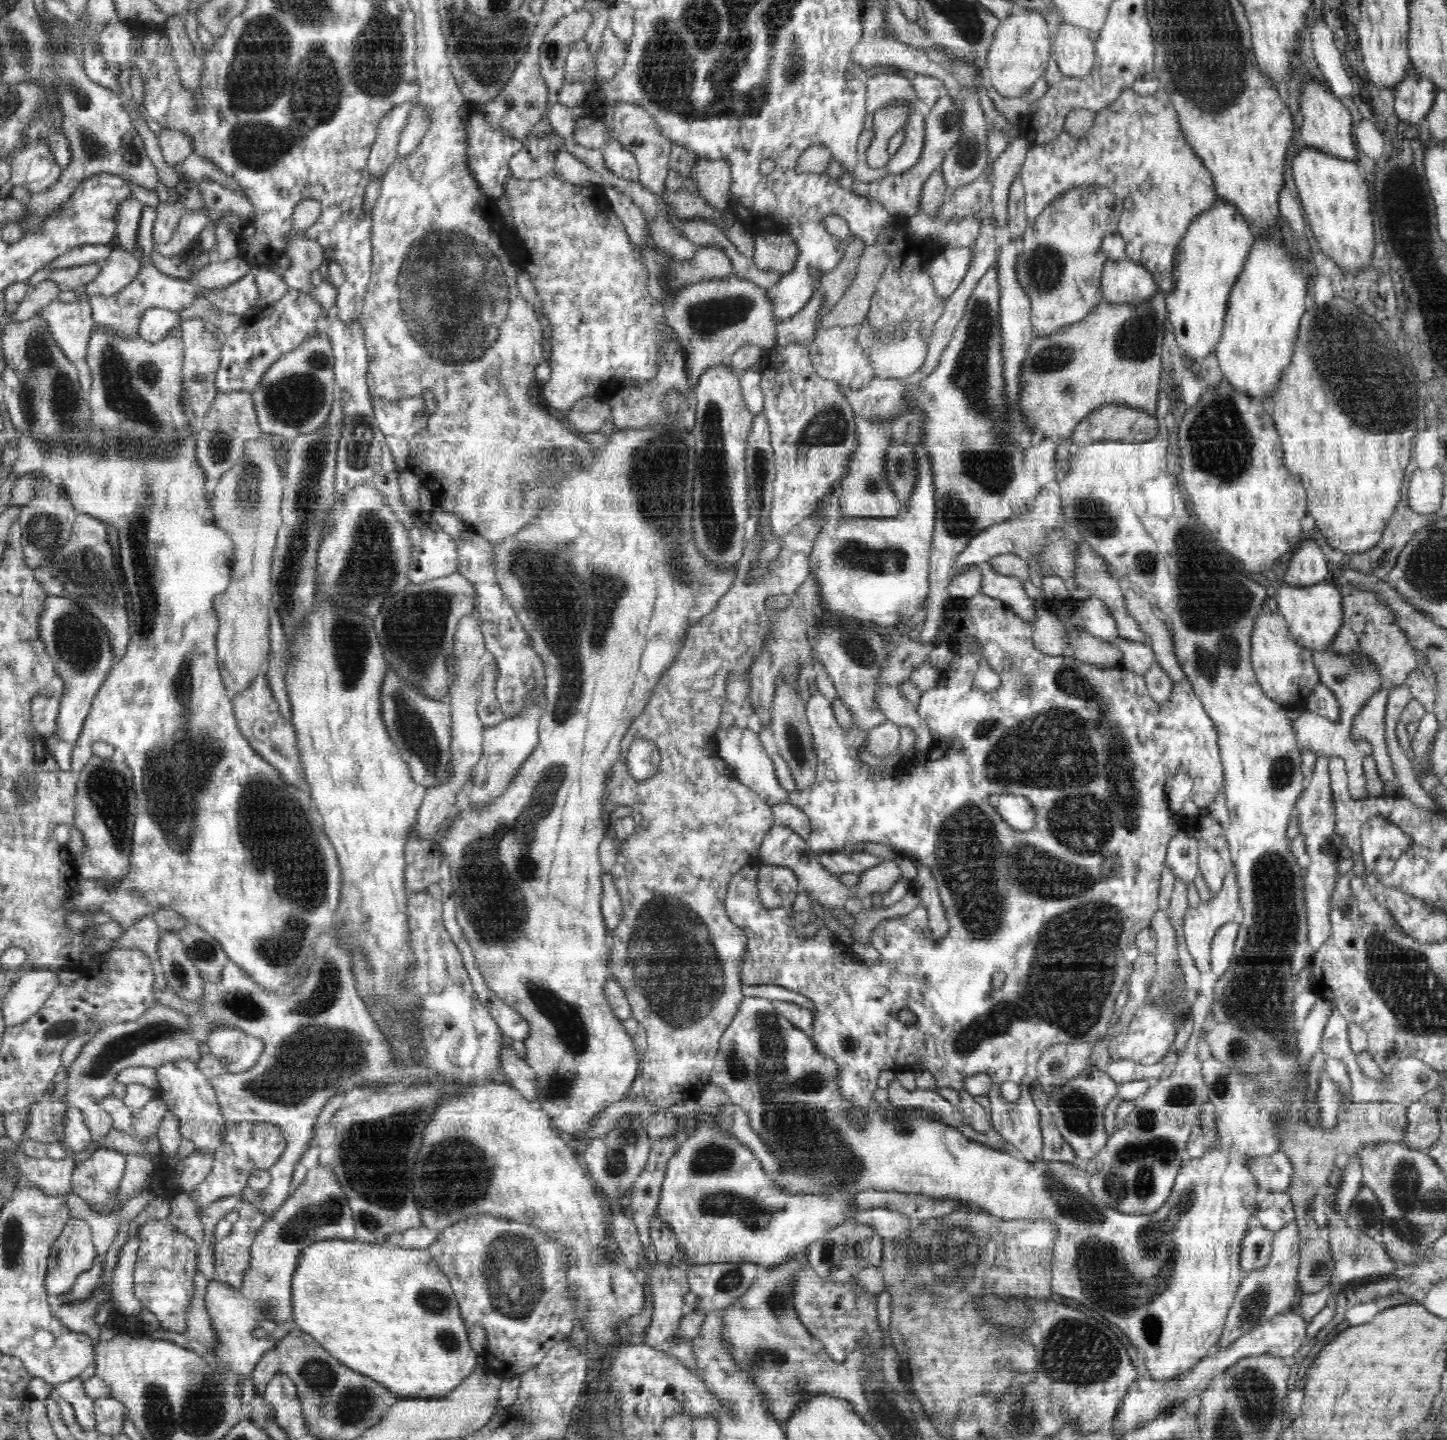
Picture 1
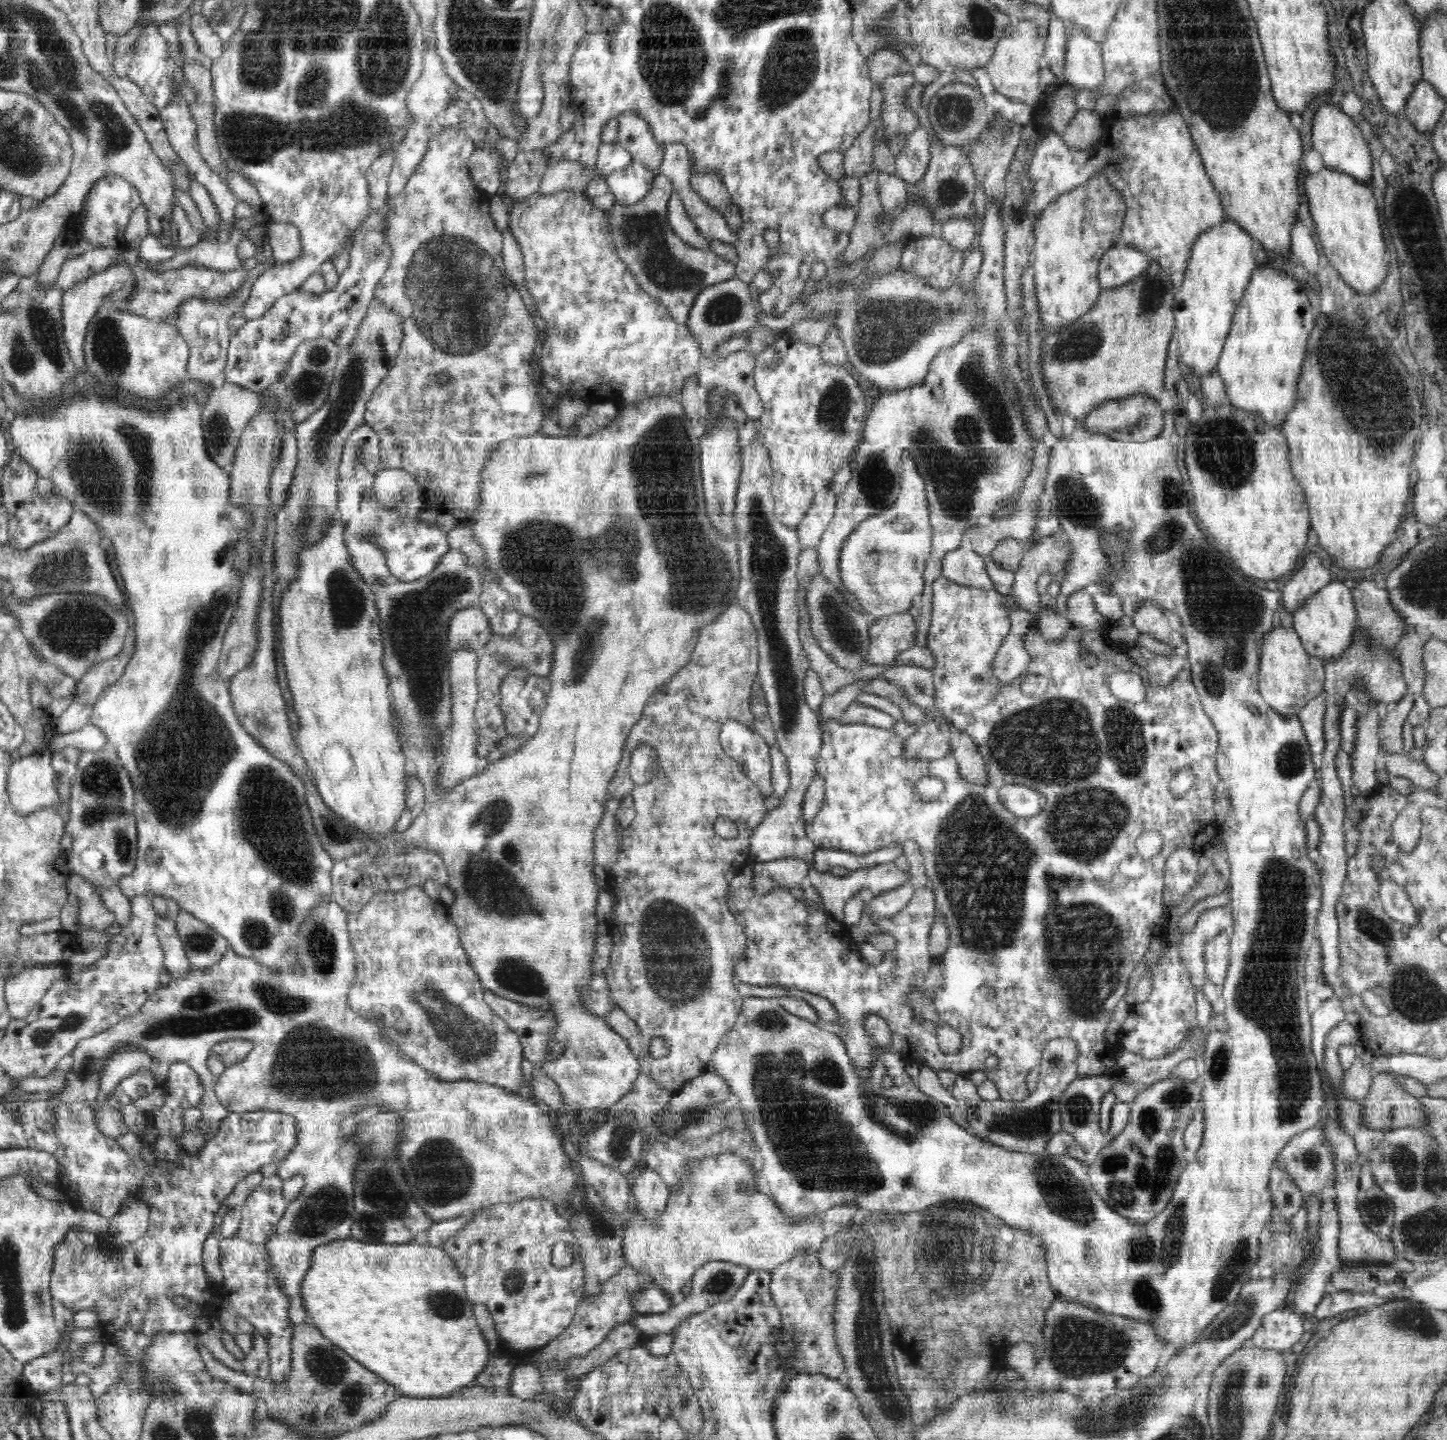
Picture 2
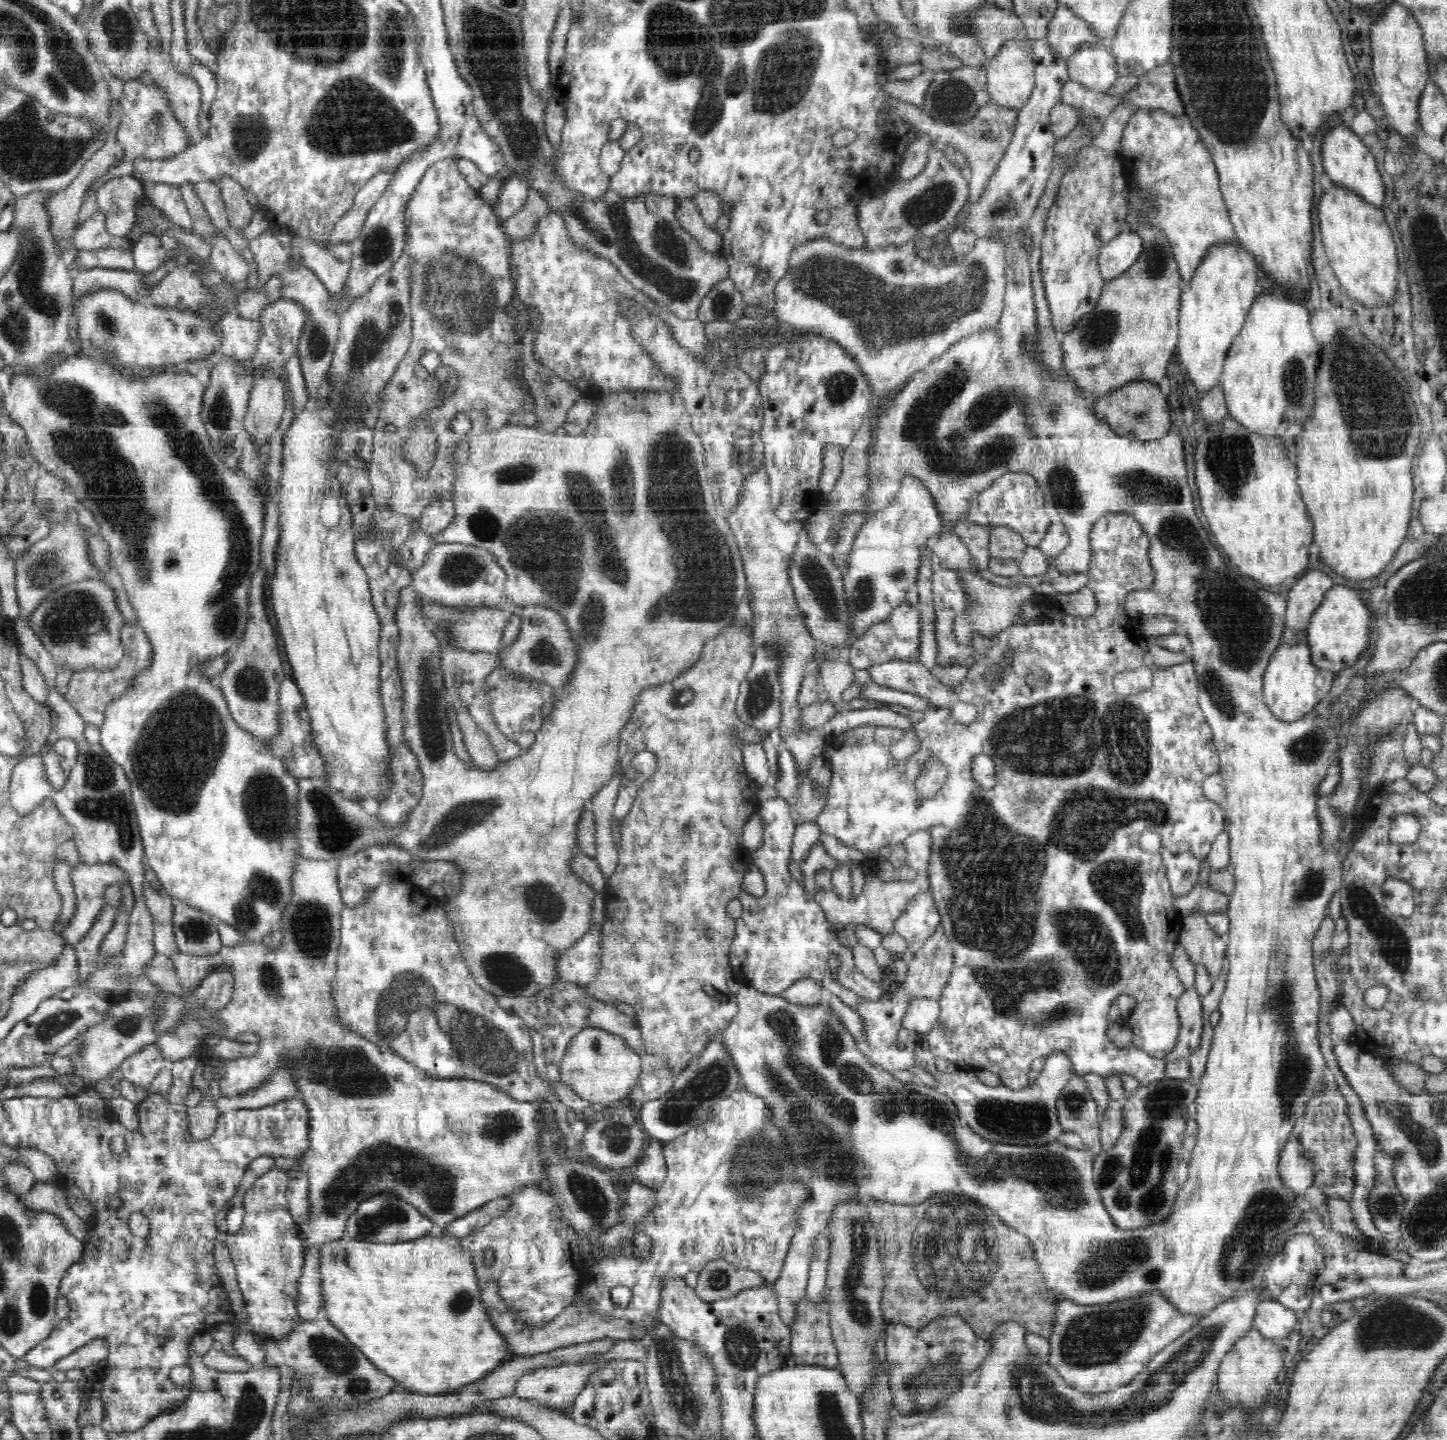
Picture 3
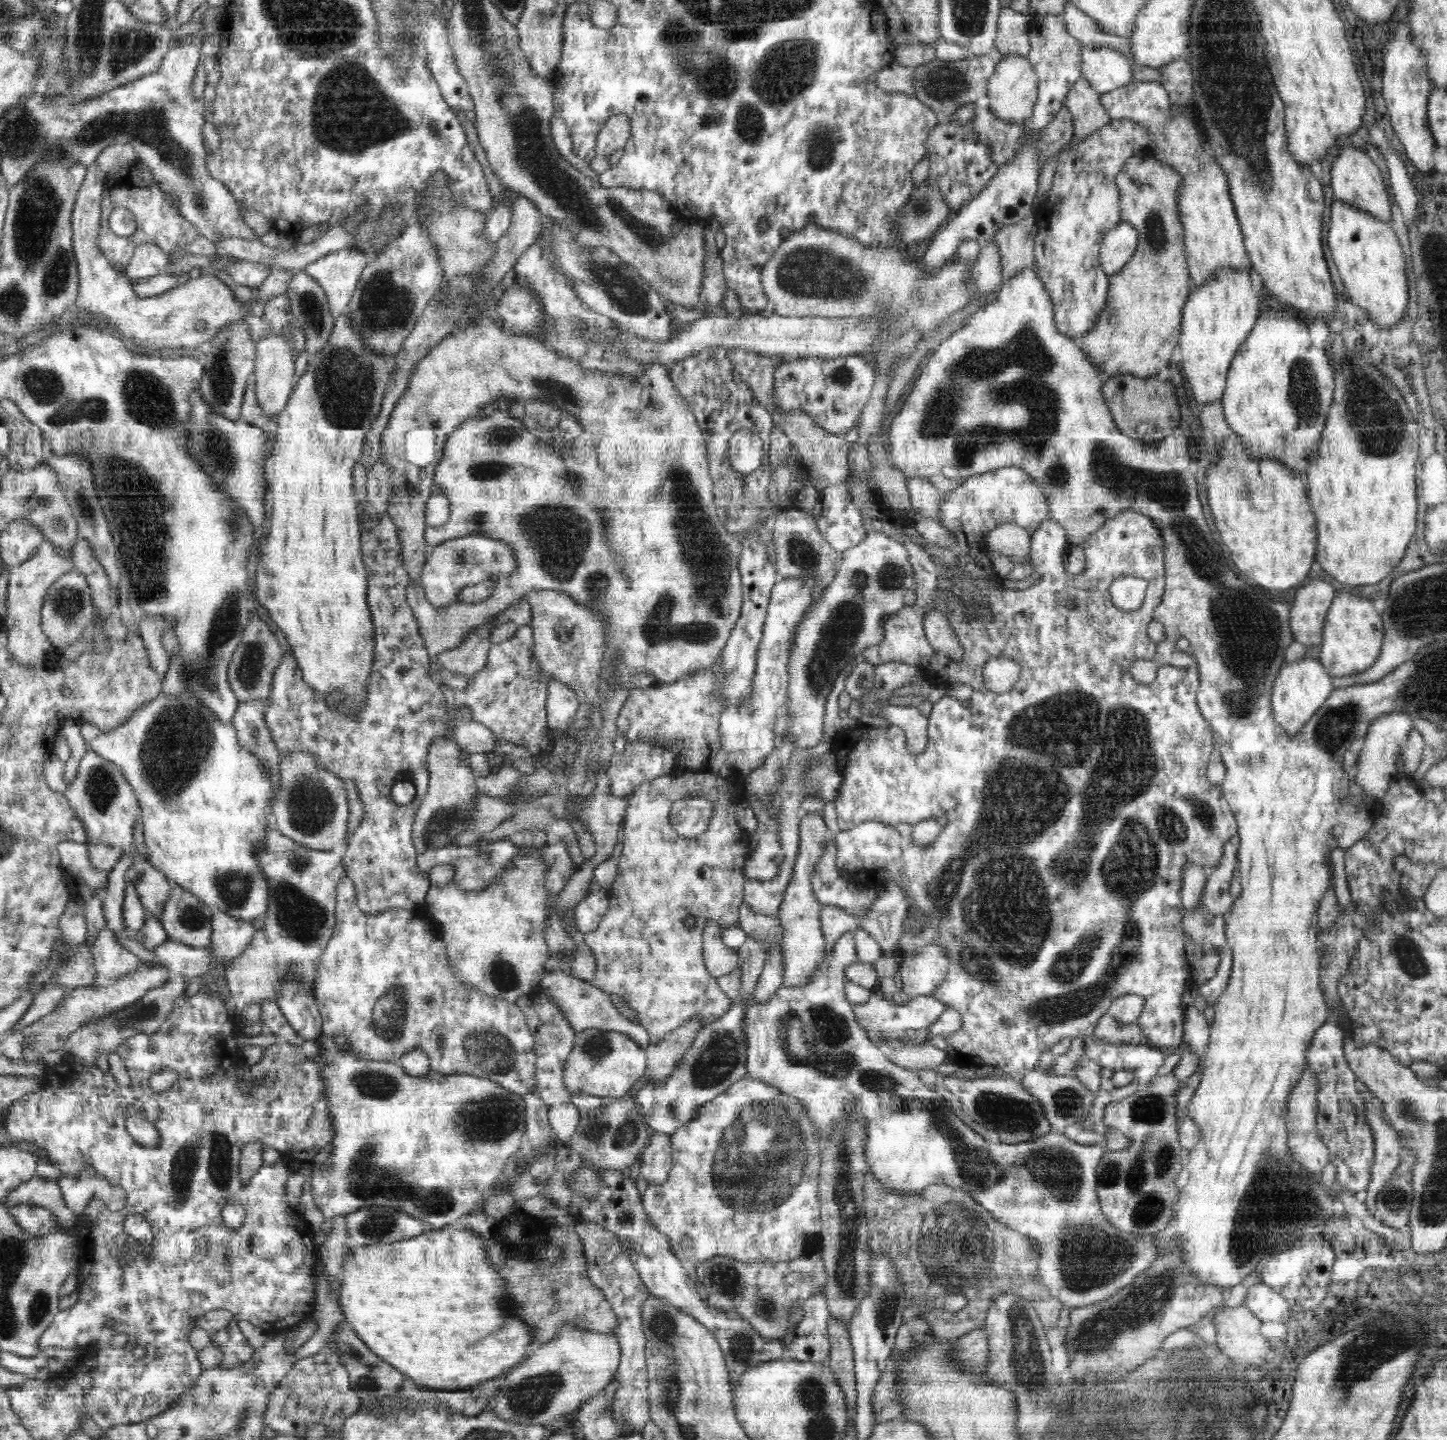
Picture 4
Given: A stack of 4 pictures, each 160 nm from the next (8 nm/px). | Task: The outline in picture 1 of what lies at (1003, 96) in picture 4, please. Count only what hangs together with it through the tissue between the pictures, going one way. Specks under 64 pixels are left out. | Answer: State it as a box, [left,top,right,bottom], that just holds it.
[986,9,1051,98]

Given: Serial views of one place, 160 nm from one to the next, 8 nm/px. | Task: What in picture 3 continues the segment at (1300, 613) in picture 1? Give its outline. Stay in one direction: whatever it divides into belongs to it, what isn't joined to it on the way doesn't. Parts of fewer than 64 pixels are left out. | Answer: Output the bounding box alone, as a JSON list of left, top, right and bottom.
[1306,584,1373,674]

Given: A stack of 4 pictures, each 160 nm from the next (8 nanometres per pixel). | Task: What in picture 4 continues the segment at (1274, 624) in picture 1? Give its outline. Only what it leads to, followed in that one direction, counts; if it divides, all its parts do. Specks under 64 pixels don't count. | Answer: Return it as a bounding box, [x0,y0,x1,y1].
[1271,658,1333,735]

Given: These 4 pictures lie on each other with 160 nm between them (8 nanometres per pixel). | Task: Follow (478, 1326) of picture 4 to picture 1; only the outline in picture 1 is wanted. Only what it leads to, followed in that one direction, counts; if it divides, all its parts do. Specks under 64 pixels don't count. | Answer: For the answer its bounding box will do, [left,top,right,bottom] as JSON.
[291,1239,478,1399]

